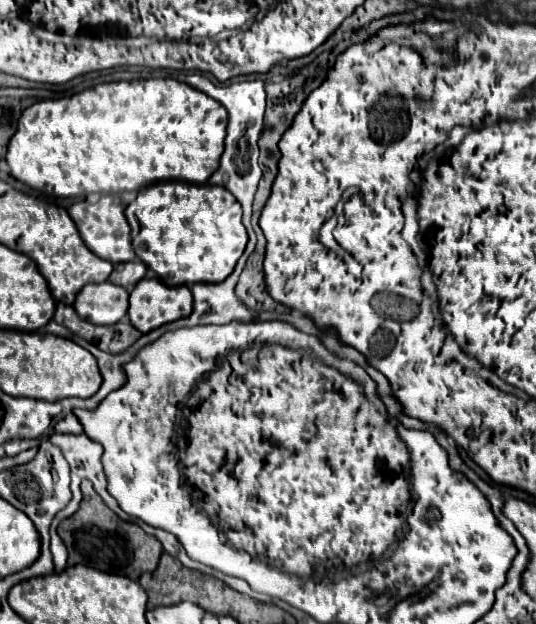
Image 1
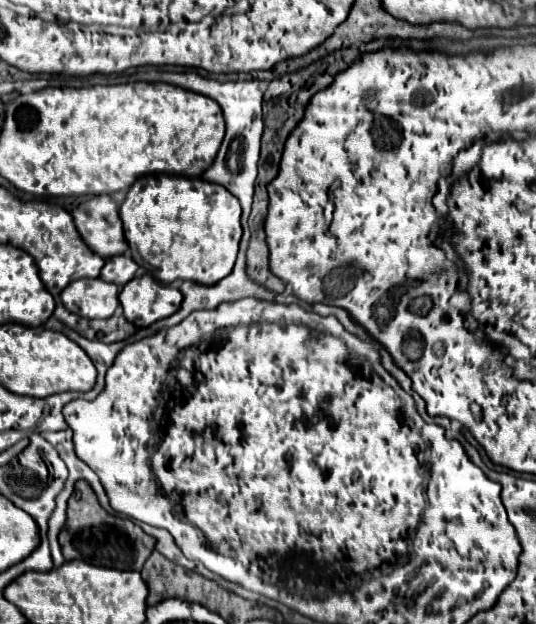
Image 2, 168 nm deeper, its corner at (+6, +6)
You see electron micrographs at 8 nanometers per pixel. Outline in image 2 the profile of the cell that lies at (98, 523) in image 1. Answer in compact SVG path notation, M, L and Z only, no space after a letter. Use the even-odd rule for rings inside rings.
M85 480L75 482L75 492L69 498L69 506L67 506L67 522L61 528L59 542L65 560L85 560L95 566L137 570L137 572L141 570L141 566L155 548L155 538L145 534L129 518L119 518L105 512Z

